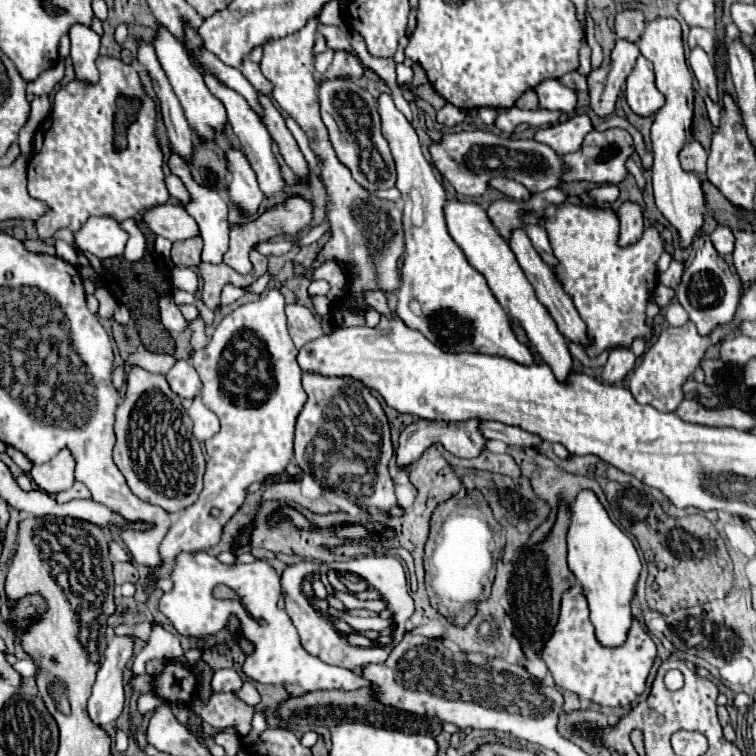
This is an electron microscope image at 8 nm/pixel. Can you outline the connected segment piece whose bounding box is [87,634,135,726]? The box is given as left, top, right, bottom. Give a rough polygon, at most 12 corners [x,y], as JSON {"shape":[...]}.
{"shape":[[115,636],[97,670],[89,716],[109,726],[123,712],[123,674],[135,636]]}

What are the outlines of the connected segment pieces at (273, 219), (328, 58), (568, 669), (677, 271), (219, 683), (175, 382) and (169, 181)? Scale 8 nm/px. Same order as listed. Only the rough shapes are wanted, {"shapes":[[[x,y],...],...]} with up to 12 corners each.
{"shapes":[[[289,194],[255,220],[231,226],[223,264],[251,272],[249,252],[273,236],[297,236],[313,200]],[[332,49],[315,56],[315,72],[323,74],[334,57]],[[581,584],[541,648],[555,684],[601,706],[645,690],[657,646],[637,618],[605,648]],[[671,262],[671,266],[659,276],[667,288],[677,288],[683,264]],[[217,670],[213,690],[235,692],[241,676],[235,670]],[[177,360],[165,374],[171,390],[181,398],[201,392],[193,364]],[[179,177],[165,178],[167,190],[173,198],[187,202],[187,190]]]}

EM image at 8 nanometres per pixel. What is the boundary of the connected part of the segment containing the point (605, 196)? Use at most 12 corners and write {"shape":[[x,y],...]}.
{"shape":[[615,184],[591,188],[587,194],[597,204],[613,204],[619,198]]}

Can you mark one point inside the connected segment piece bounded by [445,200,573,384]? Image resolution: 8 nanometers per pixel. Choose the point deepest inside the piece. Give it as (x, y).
(468, 224)

